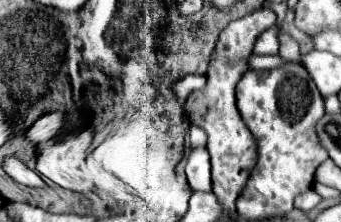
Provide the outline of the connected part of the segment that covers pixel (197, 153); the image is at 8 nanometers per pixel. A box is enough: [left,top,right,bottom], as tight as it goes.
[185,147,211,191]

